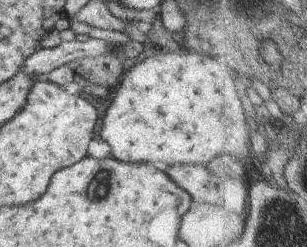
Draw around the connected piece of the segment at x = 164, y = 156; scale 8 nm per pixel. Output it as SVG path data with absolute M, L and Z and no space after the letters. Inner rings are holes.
M188 52L163 54L144 57L121 74L114 98L100 124L101 139L110 146L110 156L122 162L152 162L160 170L182 162L204 164L216 154L246 158L250 126L232 76L232 66L222 66L209 56L188 56Z

